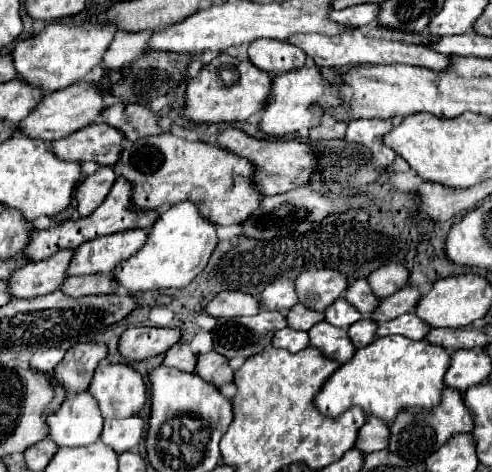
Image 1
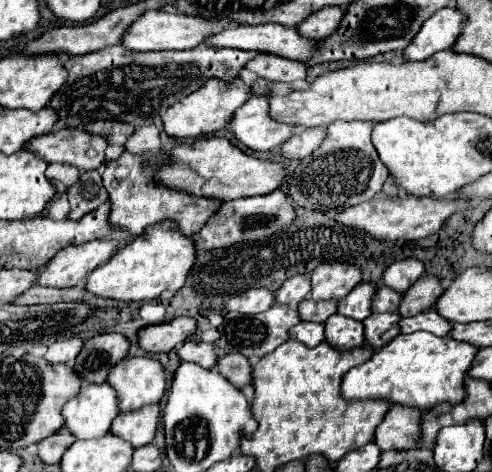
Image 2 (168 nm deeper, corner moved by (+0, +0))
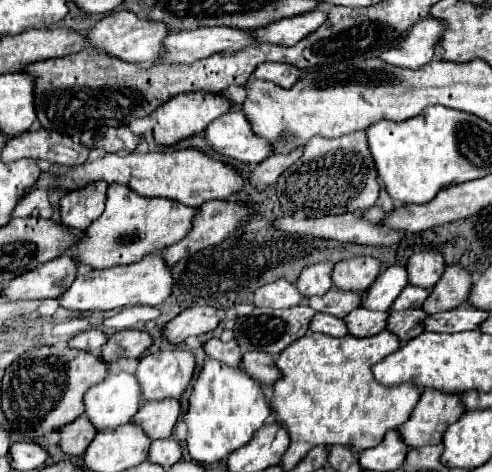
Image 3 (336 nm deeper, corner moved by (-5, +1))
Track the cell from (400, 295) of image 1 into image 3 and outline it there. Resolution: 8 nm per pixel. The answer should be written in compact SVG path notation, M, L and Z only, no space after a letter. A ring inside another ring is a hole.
M446 267L444 275L436 283L436 287L432 287L428 299L424 301L422 309L430 315L458 307L466 301L470 285L470 273L466 273L462 267Z

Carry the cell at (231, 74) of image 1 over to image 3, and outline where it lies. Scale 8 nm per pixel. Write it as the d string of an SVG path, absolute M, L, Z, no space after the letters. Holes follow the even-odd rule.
M196 91L192 95L178 95L152 113L152 117L156 119L156 127L154 127L156 143L174 145L182 139L188 139L196 133L202 133L208 127L208 123L212 123L216 117L228 113L230 109L232 109L232 103L222 93L204 95L204 91Z

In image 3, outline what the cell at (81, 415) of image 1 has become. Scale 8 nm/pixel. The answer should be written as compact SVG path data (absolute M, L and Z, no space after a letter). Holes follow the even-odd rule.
M120 371L114 375L106 375L102 383L86 391L84 415L90 419L96 431L120 427L128 423L132 415L138 411L140 399L142 395L134 375Z

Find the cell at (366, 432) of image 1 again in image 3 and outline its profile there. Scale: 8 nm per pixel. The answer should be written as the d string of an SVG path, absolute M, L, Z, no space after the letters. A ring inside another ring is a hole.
M424 389L410 419L396 431L410 449L428 443L438 445L442 443L442 435L448 425L460 419L462 413L464 407L460 405L458 395L444 395L440 391Z

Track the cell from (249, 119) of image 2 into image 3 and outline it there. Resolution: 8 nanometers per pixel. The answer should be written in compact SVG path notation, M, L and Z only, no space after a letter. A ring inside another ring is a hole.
M228 111L214 119L206 127L206 137L218 153L248 165L258 165L264 157L272 155L268 143L252 135L252 127L248 127L242 111Z

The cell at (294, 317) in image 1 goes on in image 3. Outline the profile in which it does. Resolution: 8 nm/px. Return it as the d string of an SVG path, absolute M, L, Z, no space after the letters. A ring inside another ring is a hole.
M330 289L328 293L324 293L320 297L310 297L308 305L314 311L330 313L330 315L336 315L336 317L344 317L344 315L348 315L352 309L356 309L360 305L360 295L358 293L350 293L350 291Z

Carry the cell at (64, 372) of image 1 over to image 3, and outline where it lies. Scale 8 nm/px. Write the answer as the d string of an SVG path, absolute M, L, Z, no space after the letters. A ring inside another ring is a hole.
M118 331L114 333L108 343L104 343L100 359L104 363L116 363L122 357L142 357L144 351L152 345L152 339L146 331Z

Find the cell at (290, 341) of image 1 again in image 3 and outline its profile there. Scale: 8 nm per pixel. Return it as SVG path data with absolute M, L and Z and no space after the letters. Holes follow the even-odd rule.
M316 313L312 317L310 331L324 333L324 335L332 335L332 337L344 337L344 335L348 335L344 321L342 319L336 319L336 317L328 315L328 313Z

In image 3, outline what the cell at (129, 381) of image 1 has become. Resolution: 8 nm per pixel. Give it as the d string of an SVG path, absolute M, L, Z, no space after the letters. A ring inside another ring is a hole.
M180 349L150 353L140 357L134 375L148 401L180 397L194 375L194 355Z

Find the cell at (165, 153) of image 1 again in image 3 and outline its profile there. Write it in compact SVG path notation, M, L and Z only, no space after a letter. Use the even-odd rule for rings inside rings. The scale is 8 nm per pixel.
M112 183L108 187L104 213L86 229L84 239L78 243L76 259L94 269L106 269L112 265L128 265L140 261L148 253L158 253L188 235L192 229L194 207L182 207L176 201L160 197L140 197L130 187Z

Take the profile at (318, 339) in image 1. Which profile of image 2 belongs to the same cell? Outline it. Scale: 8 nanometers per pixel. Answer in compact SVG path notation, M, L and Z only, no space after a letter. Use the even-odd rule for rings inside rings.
M335 314L325 322L325 336L327 342L339 350L351 350L363 346L363 322L353 320L343 314Z

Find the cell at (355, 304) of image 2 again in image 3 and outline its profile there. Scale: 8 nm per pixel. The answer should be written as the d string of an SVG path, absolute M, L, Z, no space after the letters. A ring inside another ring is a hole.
M392 265L384 273L376 277L372 287L362 293L360 307L370 311L390 311L392 301L400 295L400 291L406 287L406 269L402 265Z

